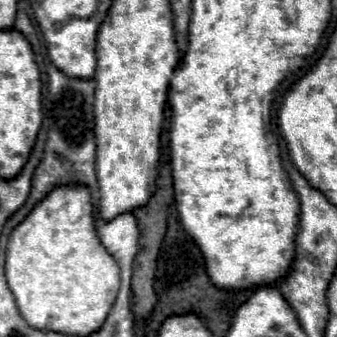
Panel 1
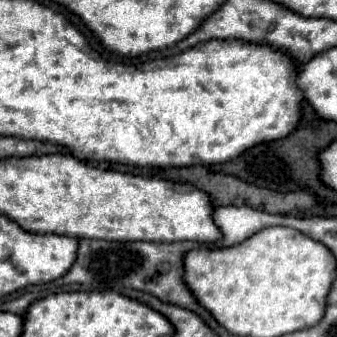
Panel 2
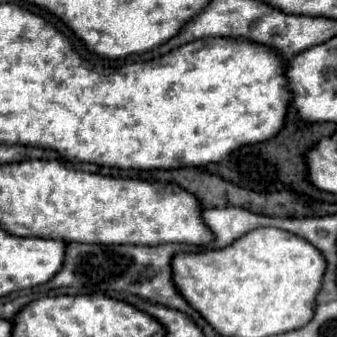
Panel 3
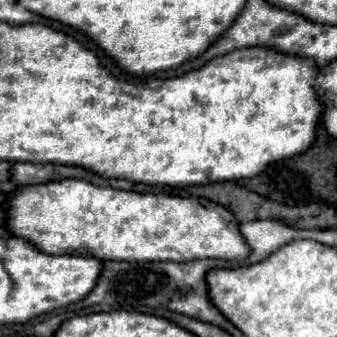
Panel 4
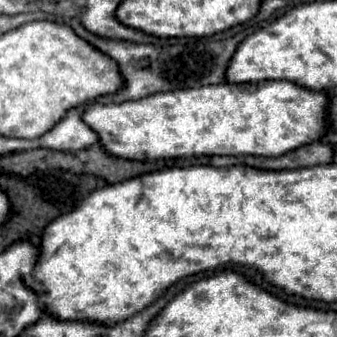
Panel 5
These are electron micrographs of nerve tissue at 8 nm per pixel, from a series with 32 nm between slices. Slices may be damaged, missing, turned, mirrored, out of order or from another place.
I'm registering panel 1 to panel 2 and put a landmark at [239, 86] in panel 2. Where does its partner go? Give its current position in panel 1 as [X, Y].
[255, 234]

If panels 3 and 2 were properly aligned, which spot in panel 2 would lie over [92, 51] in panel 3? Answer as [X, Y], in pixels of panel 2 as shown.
[112, 48]

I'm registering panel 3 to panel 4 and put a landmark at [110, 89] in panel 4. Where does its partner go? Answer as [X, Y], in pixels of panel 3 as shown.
[84, 72]

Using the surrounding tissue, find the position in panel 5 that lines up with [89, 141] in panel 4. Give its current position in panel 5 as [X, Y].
[266, 196]

